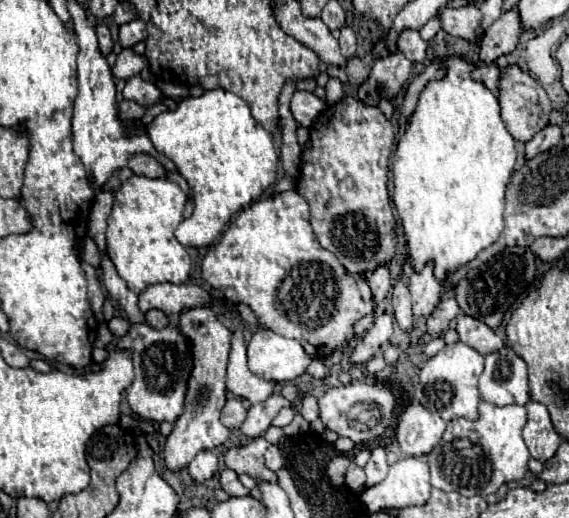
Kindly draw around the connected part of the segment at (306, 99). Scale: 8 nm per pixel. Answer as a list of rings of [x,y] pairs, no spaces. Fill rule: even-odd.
[[[297,90],[291,98],[291,112],[293,112],[297,124],[305,126],[305,128],[309,128],[319,118],[323,108],[325,108],[325,100],[317,98],[315,94],[311,94],[307,90]]]

